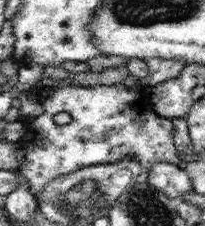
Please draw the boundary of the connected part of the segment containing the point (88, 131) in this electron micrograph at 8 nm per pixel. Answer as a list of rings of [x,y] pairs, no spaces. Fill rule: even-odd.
[[[123,81],[108,86],[96,84],[85,87],[62,83],[61,87],[52,87],[44,99],[38,101],[44,113],[20,118],[24,133],[19,144],[25,157],[19,170],[30,178],[32,193],[53,177],[96,165],[135,162],[139,163],[142,172],[148,174],[160,163],[169,163],[184,170],[188,167],[189,162],[183,161],[176,149],[174,119],[156,111],[150,85],[139,83],[138,87],[126,87]],[[58,113],[68,113],[70,123],[58,125],[54,121]]]

